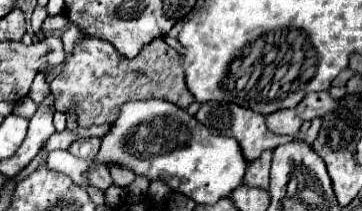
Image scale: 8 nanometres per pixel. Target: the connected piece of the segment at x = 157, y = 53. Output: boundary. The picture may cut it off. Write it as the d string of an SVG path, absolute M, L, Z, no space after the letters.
M162 36L144 46L136 58L124 58L108 40L84 38L74 48L74 56L66 62L62 72L54 78L54 98L54 108L58 112L64 112L68 106L76 104L76 116L82 128L112 124L120 116L122 106L130 100L160 98L184 110L194 102L184 82L180 56Z

